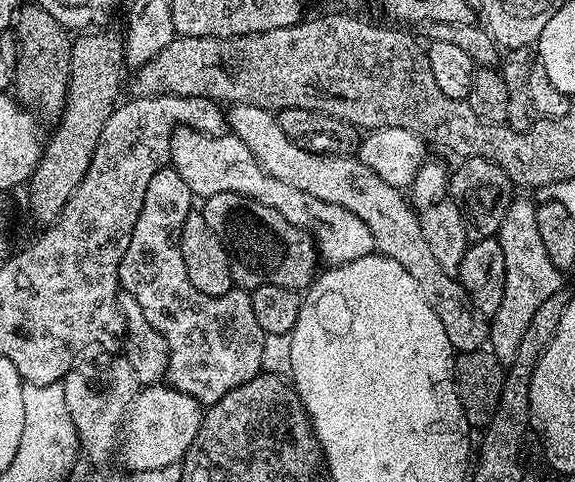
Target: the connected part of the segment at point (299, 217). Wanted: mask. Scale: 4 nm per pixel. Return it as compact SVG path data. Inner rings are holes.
M177 127L172 133L170 165L180 174L182 181L190 185L193 196L238 193L278 209L278 213L282 213L290 225L298 225L312 236L319 258L323 262L325 259L325 264L358 261L363 255L371 255L376 251L374 237L370 229L366 229L366 221L362 221L362 217L350 209L342 209L342 205L322 201L322 197L310 197L310 193L302 193L302 189L294 189L294 185L286 185L286 181L278 181L278 177L270 177L254 153L250 153L248 146L234 134L207 135L190 127Z

